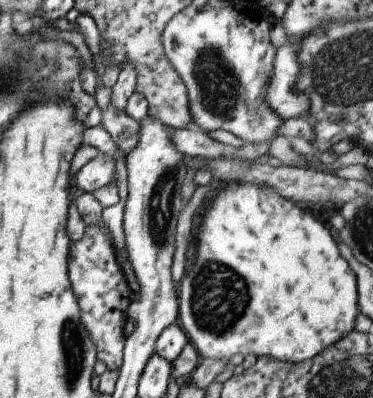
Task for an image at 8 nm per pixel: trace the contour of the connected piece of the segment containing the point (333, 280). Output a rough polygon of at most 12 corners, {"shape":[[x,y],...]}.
{"shape":[[231,181],[178,321],[199,356],[306,361],[355,330],[333,230]]}

